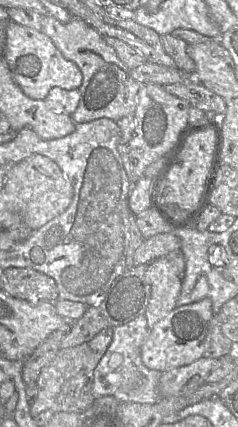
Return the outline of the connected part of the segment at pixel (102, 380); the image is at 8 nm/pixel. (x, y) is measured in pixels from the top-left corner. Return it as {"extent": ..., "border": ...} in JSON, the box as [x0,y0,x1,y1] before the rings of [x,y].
{"extent":[92,315,162,404],"border":[[[145,315],[113,329],[112,341],[94,369],[92,393],[95,398],[113,396],[119,402],[154,404],[161,397],[159,379],[162,372],[147,368],[141,359],[141,348],[150,329]]]}

